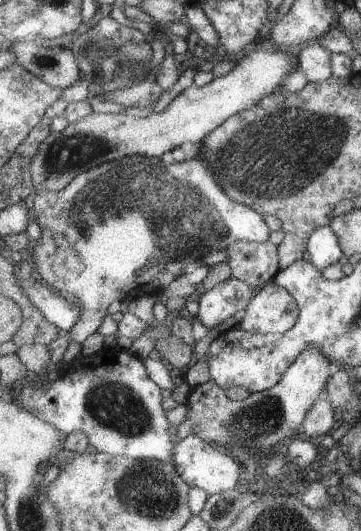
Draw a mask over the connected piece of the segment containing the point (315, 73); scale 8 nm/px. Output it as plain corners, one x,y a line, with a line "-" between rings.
321,41
309,44
299,53
300,69
310,83
323,83
336,75
333,65
333,53
323,47

